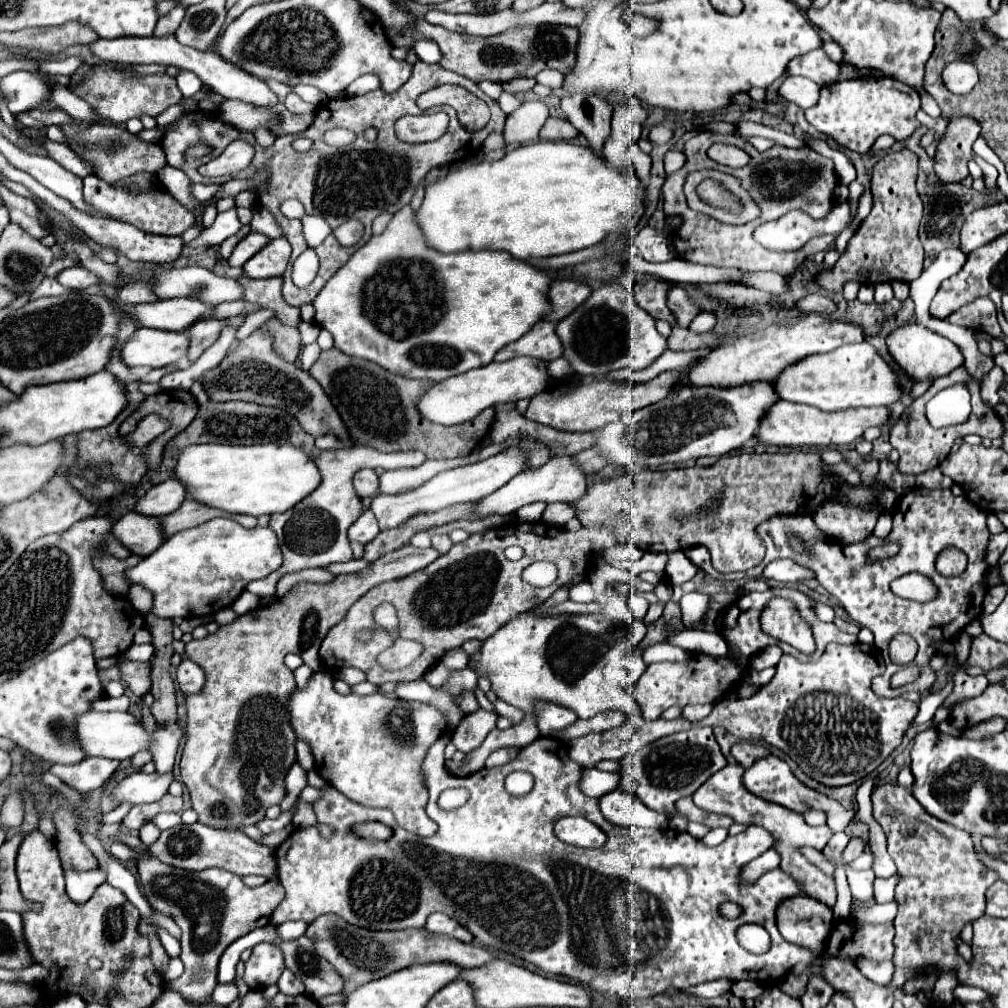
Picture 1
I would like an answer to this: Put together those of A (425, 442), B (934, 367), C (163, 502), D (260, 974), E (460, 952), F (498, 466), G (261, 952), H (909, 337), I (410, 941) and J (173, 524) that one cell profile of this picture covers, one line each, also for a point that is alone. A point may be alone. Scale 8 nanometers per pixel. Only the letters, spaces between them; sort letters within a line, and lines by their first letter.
A
B H
C
D G
E I
F
J

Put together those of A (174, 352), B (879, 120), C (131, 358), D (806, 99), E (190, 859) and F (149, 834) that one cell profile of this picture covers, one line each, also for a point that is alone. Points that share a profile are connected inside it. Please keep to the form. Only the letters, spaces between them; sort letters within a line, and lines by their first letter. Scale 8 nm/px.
A C
B
D
E
F

